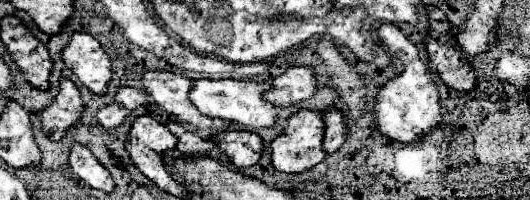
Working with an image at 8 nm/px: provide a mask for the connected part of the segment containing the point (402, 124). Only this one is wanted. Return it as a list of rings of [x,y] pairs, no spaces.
[[[383,24],[379,28],[379,38],[387,44],[387,48],[399,48],[399,62],[405,68],[395,80],[389,80],[377,96],[375,108],[375,124],[381,134],[389,136],[391,140],[399,142],[419,142],[431,130],[441,126],[441,102],[439,102],[439,88],[433,80],[433,70],[419,58],[417,48],[413,42],[393,24]]]

